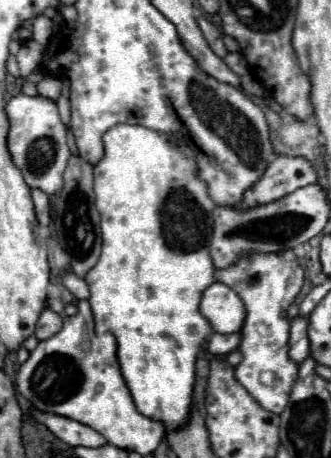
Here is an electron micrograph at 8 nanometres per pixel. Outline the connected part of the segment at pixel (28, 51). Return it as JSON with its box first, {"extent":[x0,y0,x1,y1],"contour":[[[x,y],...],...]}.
{"extent":[16,39,44,77],"contour":[[[28,39],[22,43],[16,59],[18,59],[18,65],[20,65],[20,77],[28,77],[38,65],[40,65],[40,59],[42,59],[42,53],[44,53],[44,45]]]}

